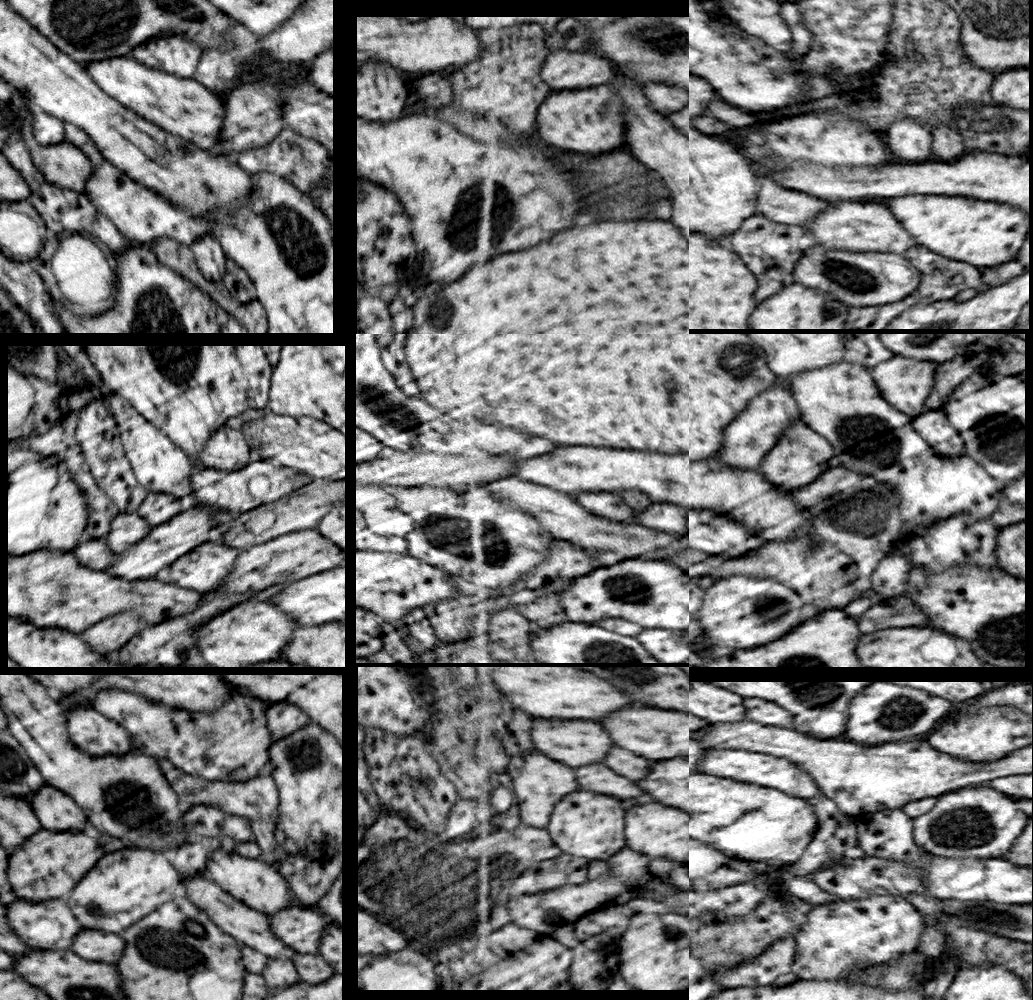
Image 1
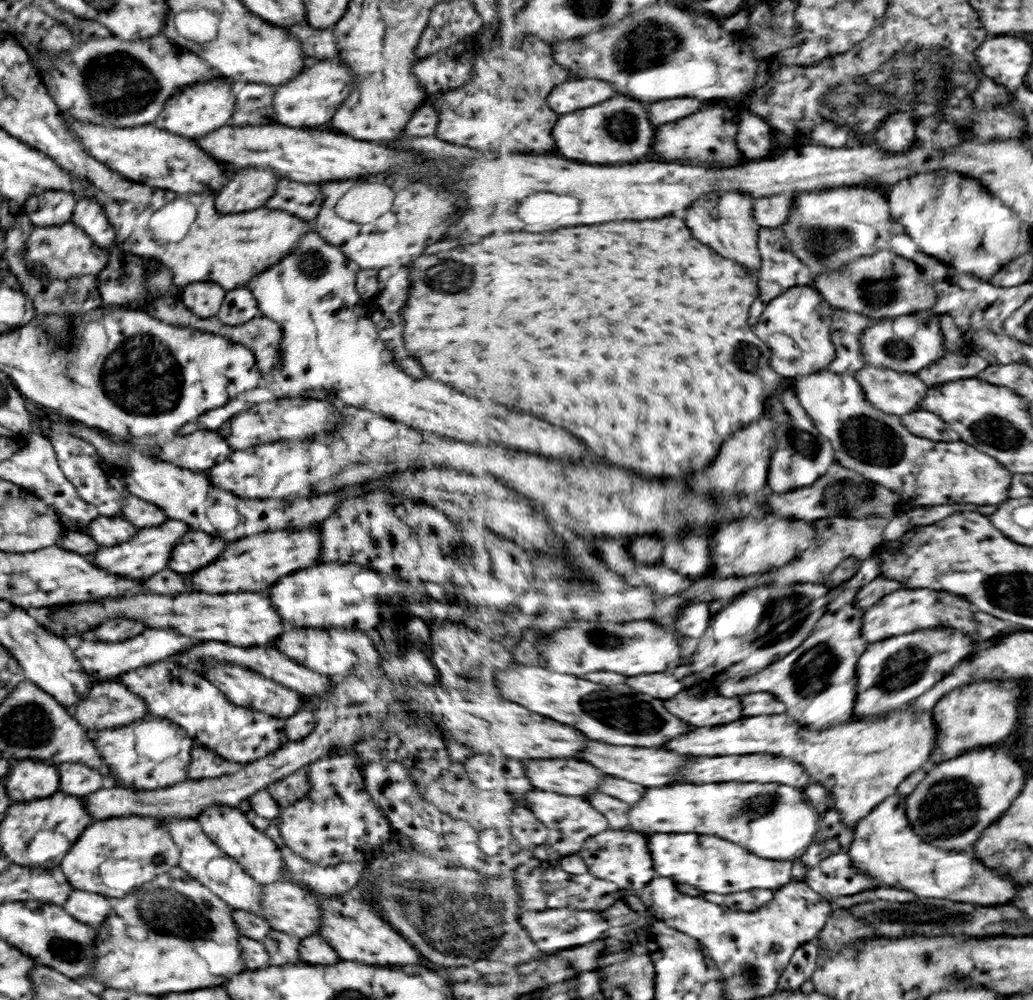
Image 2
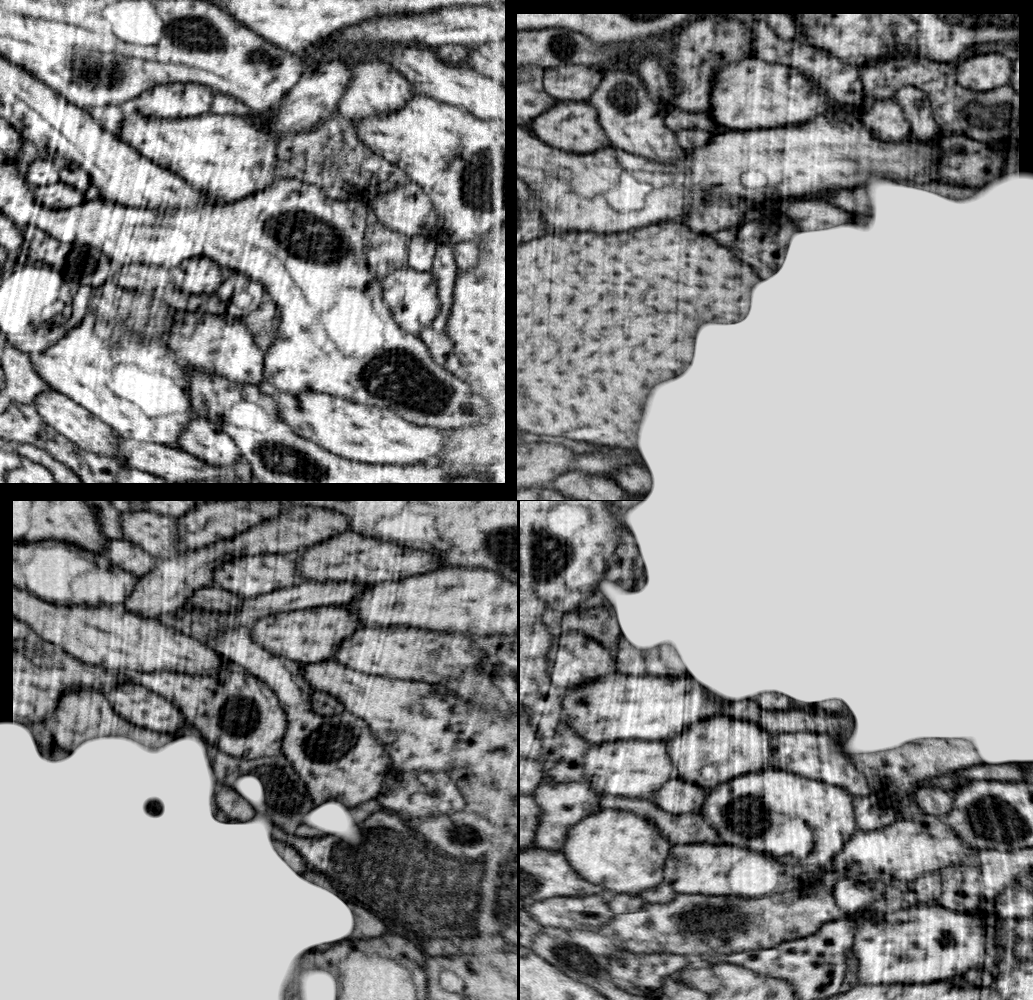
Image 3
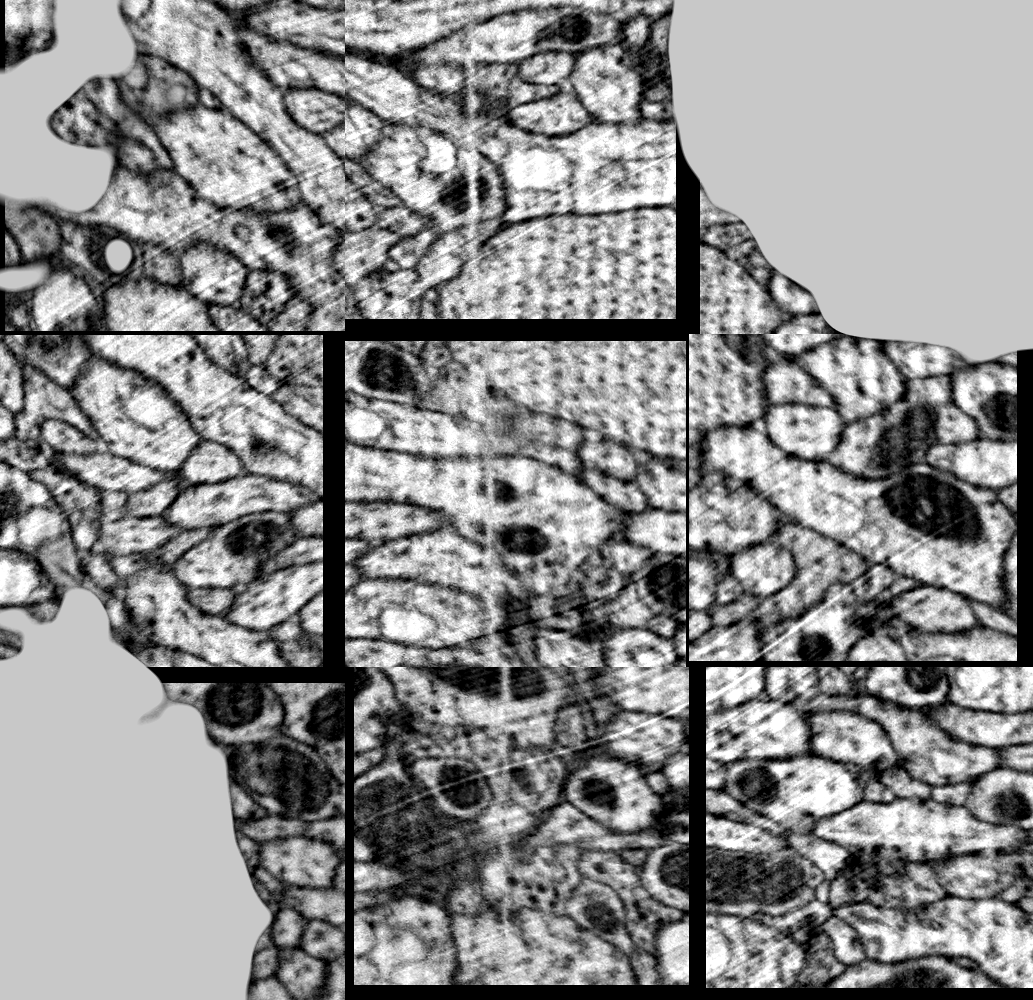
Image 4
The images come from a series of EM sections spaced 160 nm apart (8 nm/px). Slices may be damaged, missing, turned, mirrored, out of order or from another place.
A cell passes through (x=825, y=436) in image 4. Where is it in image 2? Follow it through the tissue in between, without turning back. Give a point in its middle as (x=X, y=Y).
(x=803, y=453)

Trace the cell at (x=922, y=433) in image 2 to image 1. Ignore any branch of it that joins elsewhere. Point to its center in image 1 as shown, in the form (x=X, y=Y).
(x=937, y=428)

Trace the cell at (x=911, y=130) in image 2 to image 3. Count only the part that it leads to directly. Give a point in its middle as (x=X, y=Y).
(x=886, y=117)

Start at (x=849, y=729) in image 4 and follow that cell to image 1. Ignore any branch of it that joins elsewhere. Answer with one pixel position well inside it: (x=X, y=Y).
(x=770, y=771)

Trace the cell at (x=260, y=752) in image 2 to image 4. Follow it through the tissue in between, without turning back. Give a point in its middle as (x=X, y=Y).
(x=231, y=705)

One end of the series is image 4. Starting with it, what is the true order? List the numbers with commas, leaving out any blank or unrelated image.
4, 3, 1, 2

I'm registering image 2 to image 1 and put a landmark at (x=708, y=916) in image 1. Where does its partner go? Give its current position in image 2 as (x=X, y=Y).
(x=742, y=914)

